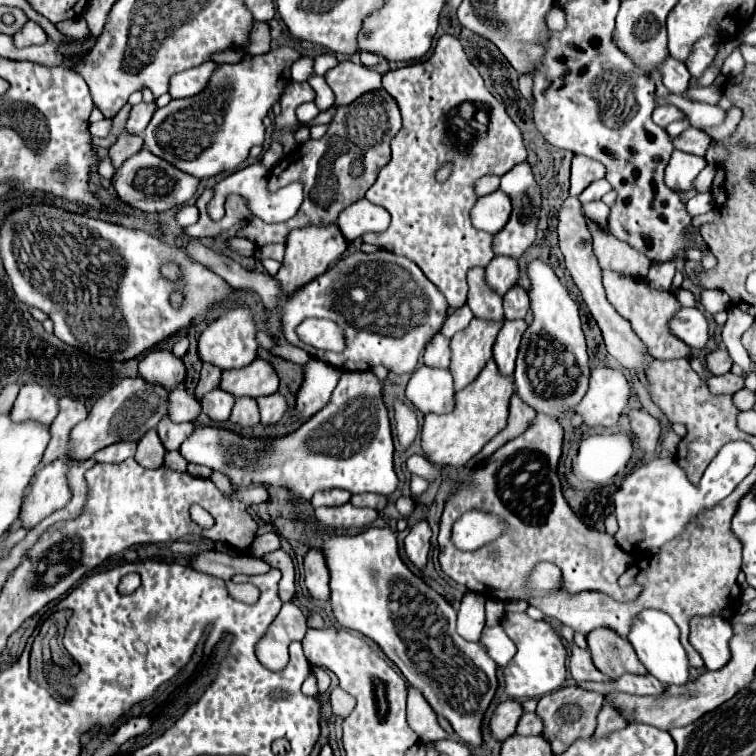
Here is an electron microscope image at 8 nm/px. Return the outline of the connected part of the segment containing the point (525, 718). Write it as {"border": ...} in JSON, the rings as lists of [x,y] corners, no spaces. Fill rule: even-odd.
{"border":[[[525,713],[525,715],[521,715],[519,725],[517,725],[517,733],[519,733],[519,735],[541,735],[543,723],[539,723],[539,721],[541,721],[541,719],[539,719],[535,713]]]}

